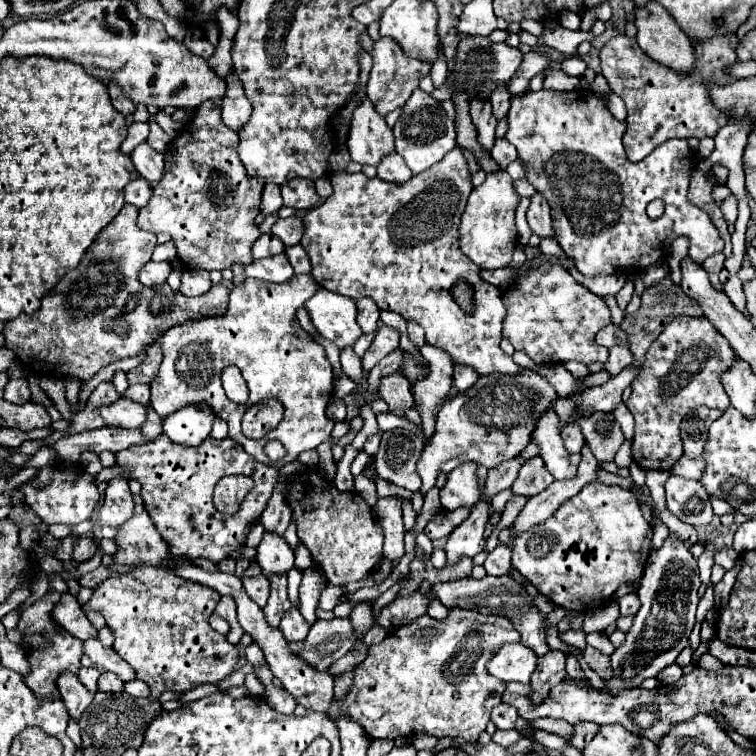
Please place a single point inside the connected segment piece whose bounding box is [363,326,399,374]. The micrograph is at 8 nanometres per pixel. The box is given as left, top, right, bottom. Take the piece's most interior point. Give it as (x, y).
(386, 340)

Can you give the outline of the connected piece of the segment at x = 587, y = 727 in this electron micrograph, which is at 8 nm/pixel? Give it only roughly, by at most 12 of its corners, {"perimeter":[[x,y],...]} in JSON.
{"perimeter":[[577,722],[567,744],[583,750],[595,738],[597,724]]}

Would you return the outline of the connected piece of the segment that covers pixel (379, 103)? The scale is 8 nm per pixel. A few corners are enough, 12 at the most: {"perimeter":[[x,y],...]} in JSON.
{"perimeter":[[381,36],[367,96],[387,116],[409,100],[431,64]]}

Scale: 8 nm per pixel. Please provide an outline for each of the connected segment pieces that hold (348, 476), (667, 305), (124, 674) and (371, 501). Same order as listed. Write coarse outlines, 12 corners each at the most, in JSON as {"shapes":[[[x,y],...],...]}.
{"shapes":[[[353,446],[345,448],[337,464],[335,488],[353,492],[351,462],[357,456]],[[671,278],[645,288],[625,314],[635,366],[677,316],[703,316]],[[97,638],[85,640],[83,652],[99,670],[111,670],[125,682],[135,670]],[[360,474],[355,491],[373,508],[378,496],[375,483]]]}

